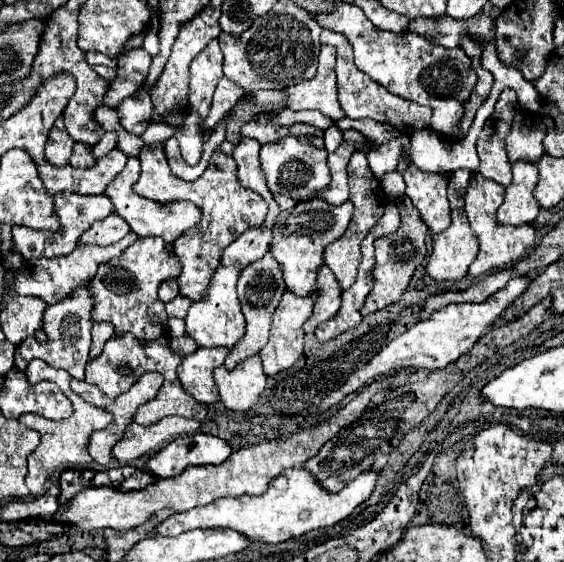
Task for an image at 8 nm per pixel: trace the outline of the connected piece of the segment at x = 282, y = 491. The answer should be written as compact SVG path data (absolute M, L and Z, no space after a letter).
M286 469L278 479L270 481L270 487L266 493L254 497L254 495L242 495L242 497L222 497L216 499L210 505L194 507L190 511L174 513L166 521L162 521L154 535L180 535L190 529L198 527L226 527L234 529L242 535L246 535L252 541L260 543L282 543L288 539L296 539L306 535L308 531L330 527L342 519L346 519L362 501L366 501L376 485L378 475L374 471L366 471L364 475L350 481L342 491L328 493L318 483L314 483L314 477L306 469Z

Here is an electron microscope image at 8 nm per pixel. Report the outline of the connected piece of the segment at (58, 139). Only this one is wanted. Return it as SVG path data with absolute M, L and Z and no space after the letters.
M52 129L46 141L46 159L56 165L62 167L68 163L70 155L72 155L72 147L74 147L74 139L70 139L70 135L64 129Z

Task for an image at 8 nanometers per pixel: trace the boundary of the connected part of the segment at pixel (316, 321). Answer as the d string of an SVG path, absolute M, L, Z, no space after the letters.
M324 265L324 267L320 269L320 273L318 273L318 285L322 285L322 289L314 295L314 313L312 313L312 317L304 323L304 331L306 331L306 333L314 333L314 329L316 329L320 323L332 319L332 317L338 313L340 303L342 303L342 301L340 301L342 287L340 287L340 283L336 281L334 273L332 273L326 265Z

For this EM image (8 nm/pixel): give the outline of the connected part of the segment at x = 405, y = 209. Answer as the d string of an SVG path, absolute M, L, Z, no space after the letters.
M400 197L396 201L398 209L400 209L400 227L398 231L378 237L374 241L374 249L376 249L376 265L374 265L374 291L366 297L366 303L362 307L362 315L370 315L378 309L388 307L390 303L398 301L402 297L402 293L406 291L416 267L426 259L428 249L426 249L426 233L428 227L422 223L420 213L416 209L416 205L410 201L410 197Z

